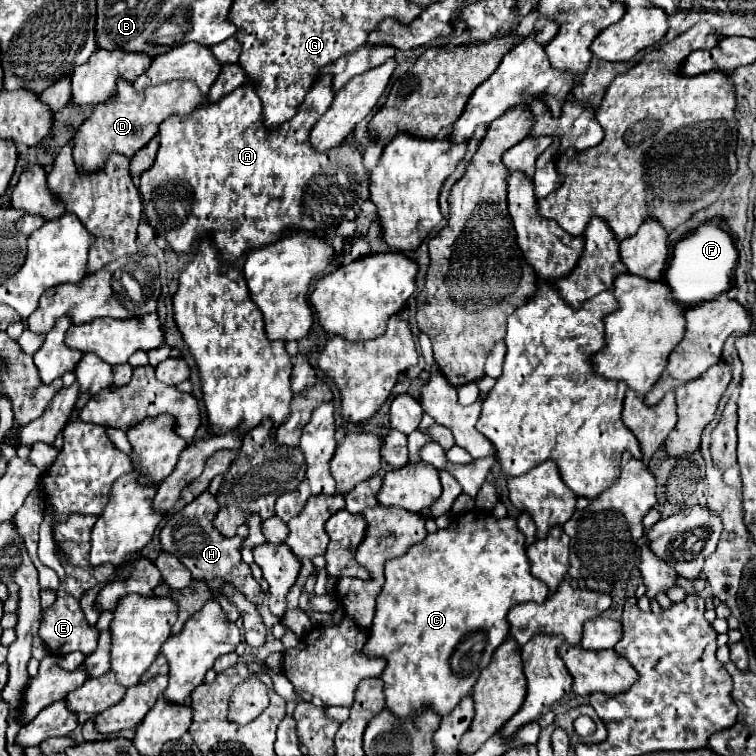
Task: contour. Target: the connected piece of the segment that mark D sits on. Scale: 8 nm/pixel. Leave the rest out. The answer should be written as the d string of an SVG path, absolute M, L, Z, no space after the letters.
M119 78L113 98L109 98L103 104L97 104L93 114L81 124L73 148L75 162L85 166L87 170L97 170L103 166L105 158L111 152L119 152L131 158L159 132L159 124L167 116L191 114L191 110L195 110L205 102L207 96L201 94L201 90L197 90L197 86L189 80L173 80L173 82L149 86L145 90L135 90L131 82Z

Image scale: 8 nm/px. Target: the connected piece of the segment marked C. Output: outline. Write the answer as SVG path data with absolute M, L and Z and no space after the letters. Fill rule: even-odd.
M477 510L477 512L467 512L467 514L453 516L453 520L451 520L451 524L447 528L437 530L435 534L427 534L427 538L423 542L413 544L407 550L405 556L389 560L385 564L385 586L383 586L381 594L377 596L377 614L375 614L375 620L373 620L373 626L371 626L371 632L369 632L369 640L367 640L365 648L363 648L363 652L367 656L371 656L371 658L385 658L387 660L387 668L381 674L381 678L385 682L387 708L395 716L411 716L413 712L421 712L425 708L433 708L441 716L449 714L459 704L459 700L473 690L473 686L475 686L475 682L479 678L479 672L491 662L491 656L493 656L495 648L507 640L507 636L509 636L507 612L515 604L523 604L523 602L545 602L547 594L549 594L547 584L541 582L541 580L537 580L529 572L529 560L527 560L527 550L525 550L525 536L517 528L517 518L513 518L513 516L495 518L487 510ZM469 634L473 634L473 644L463 644Z

